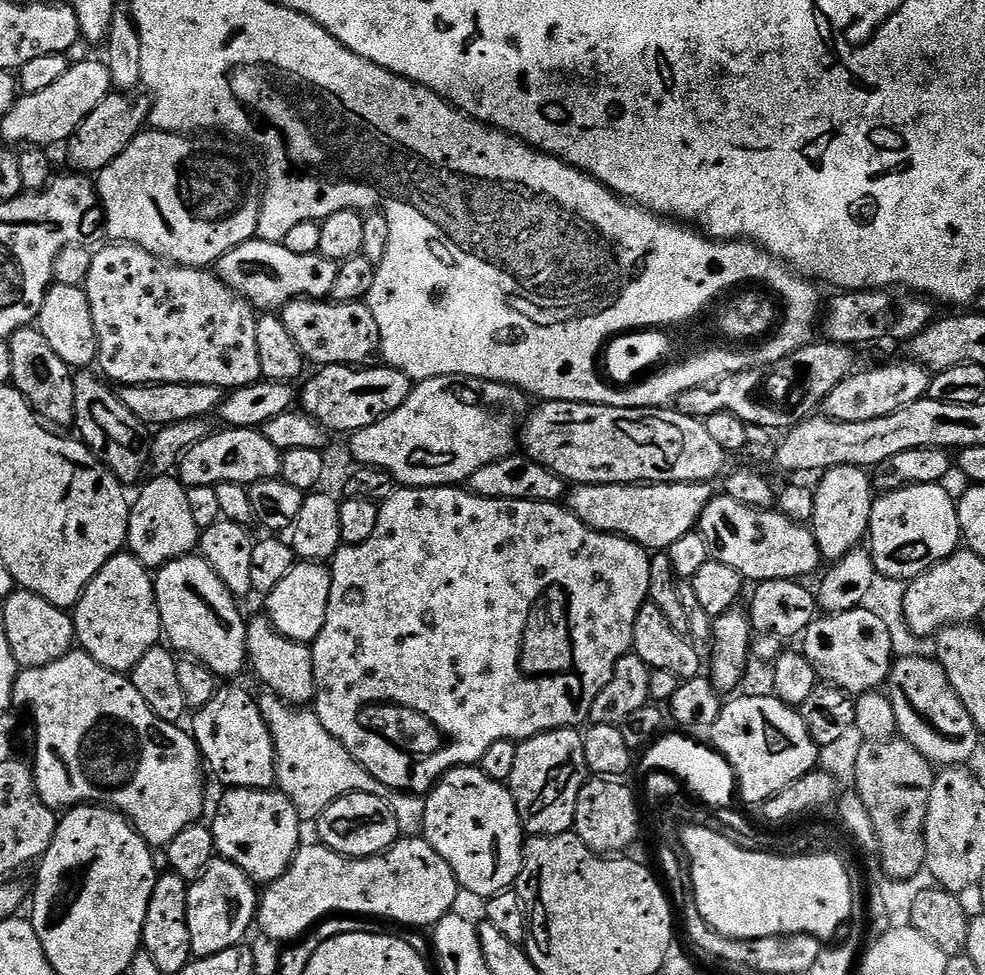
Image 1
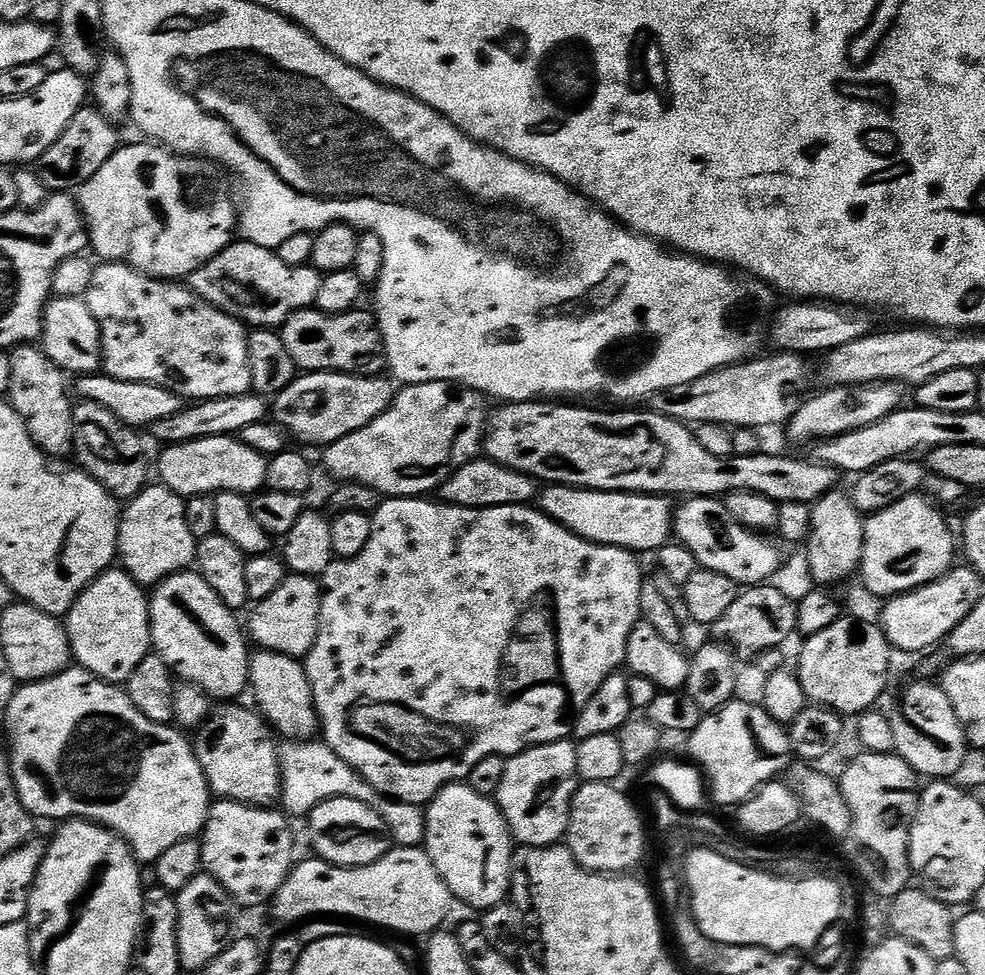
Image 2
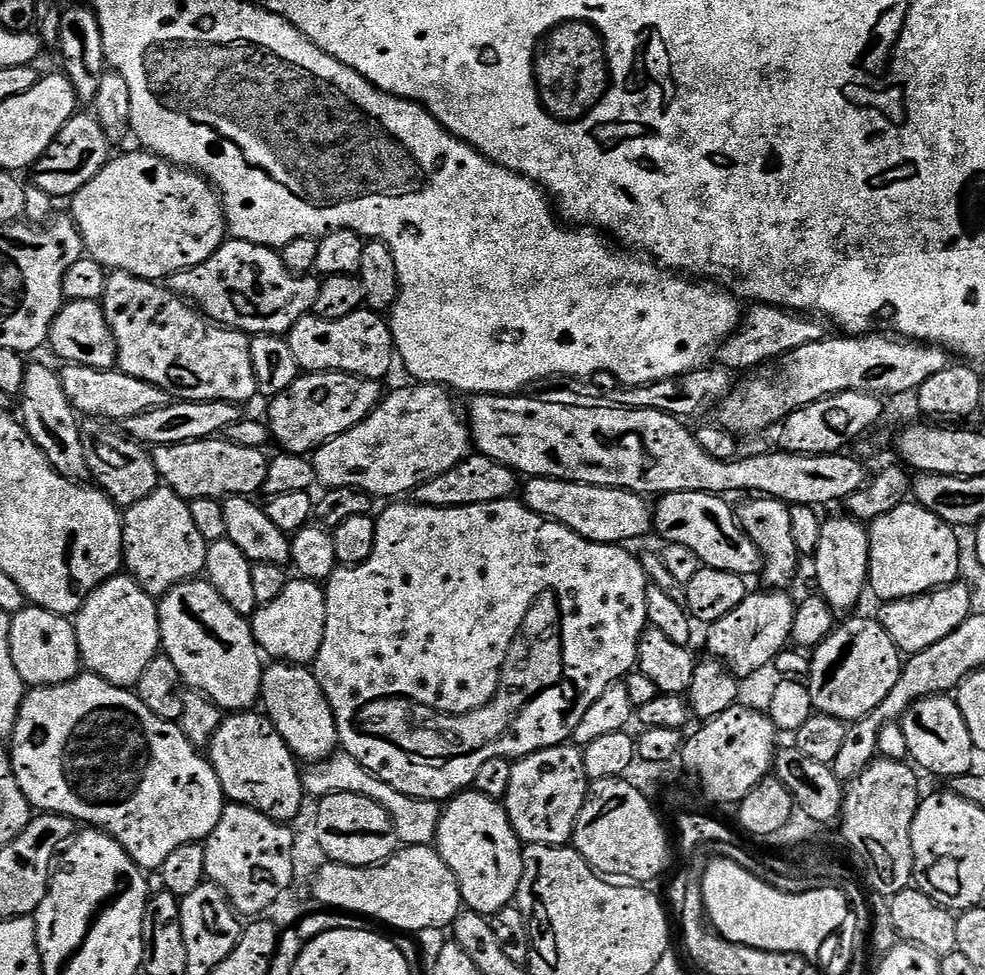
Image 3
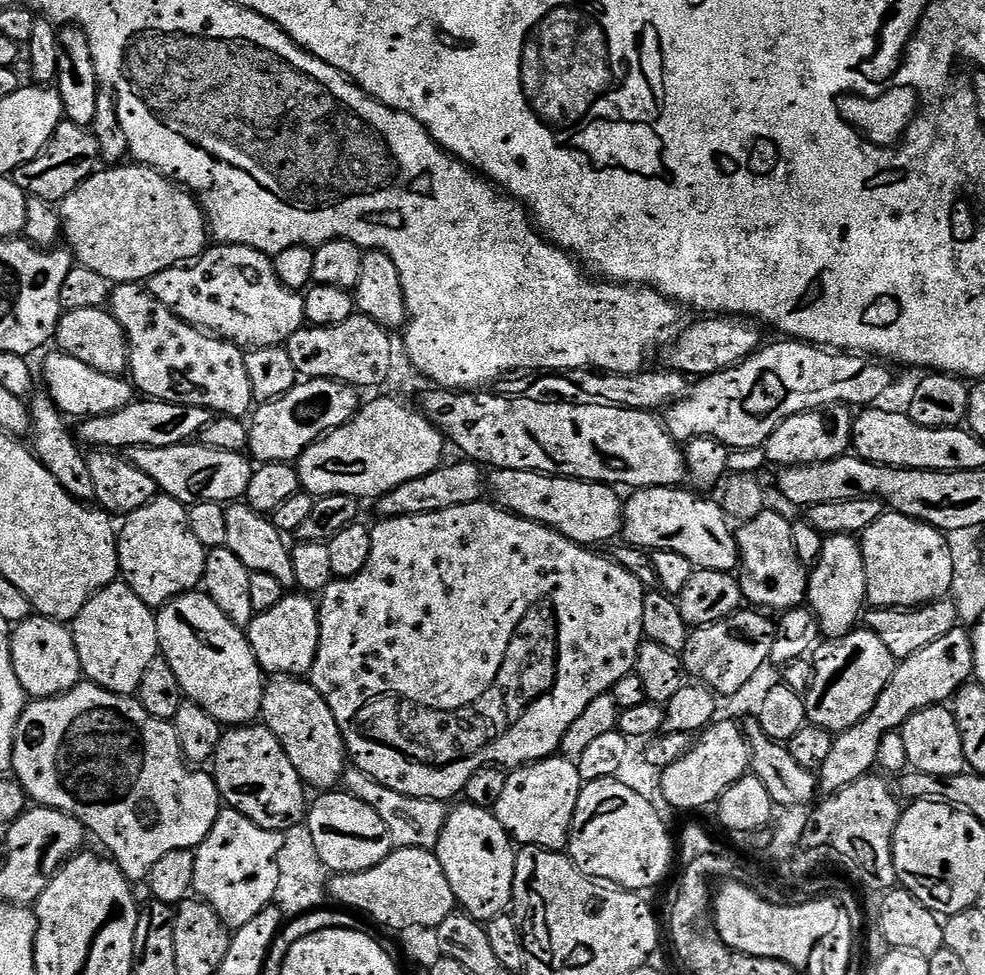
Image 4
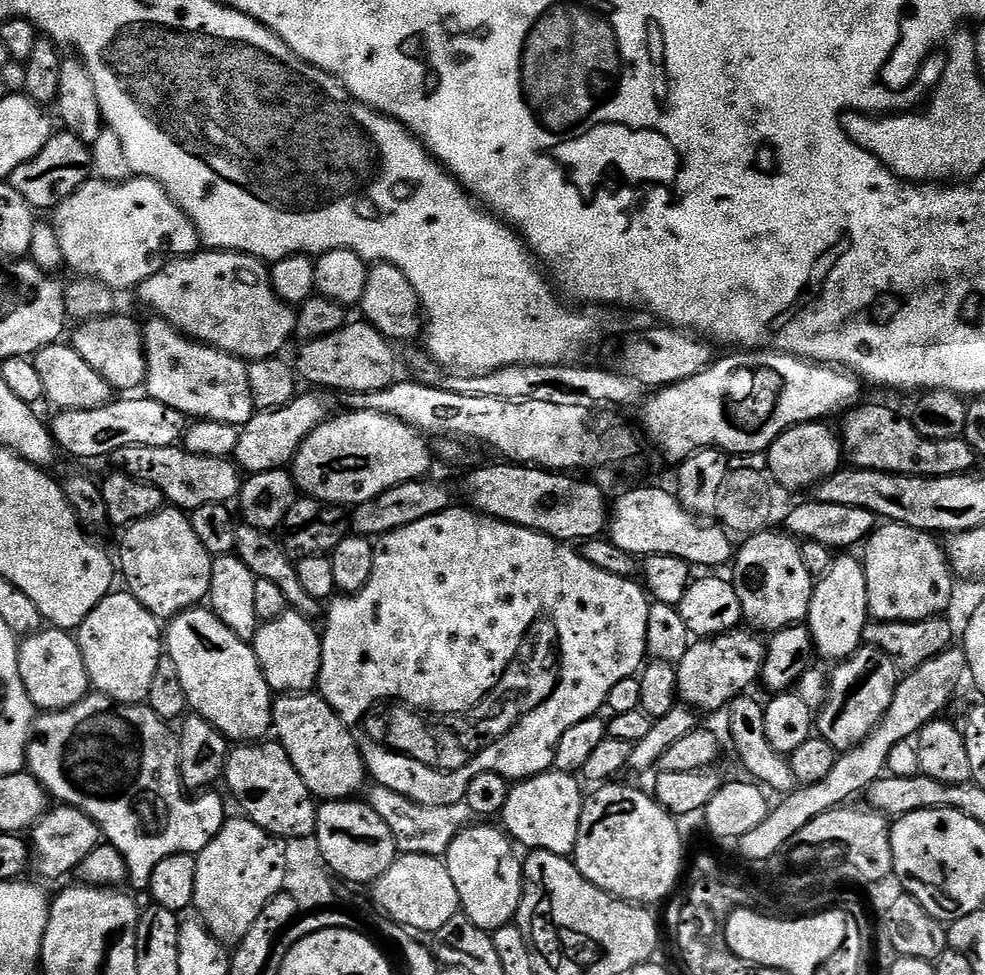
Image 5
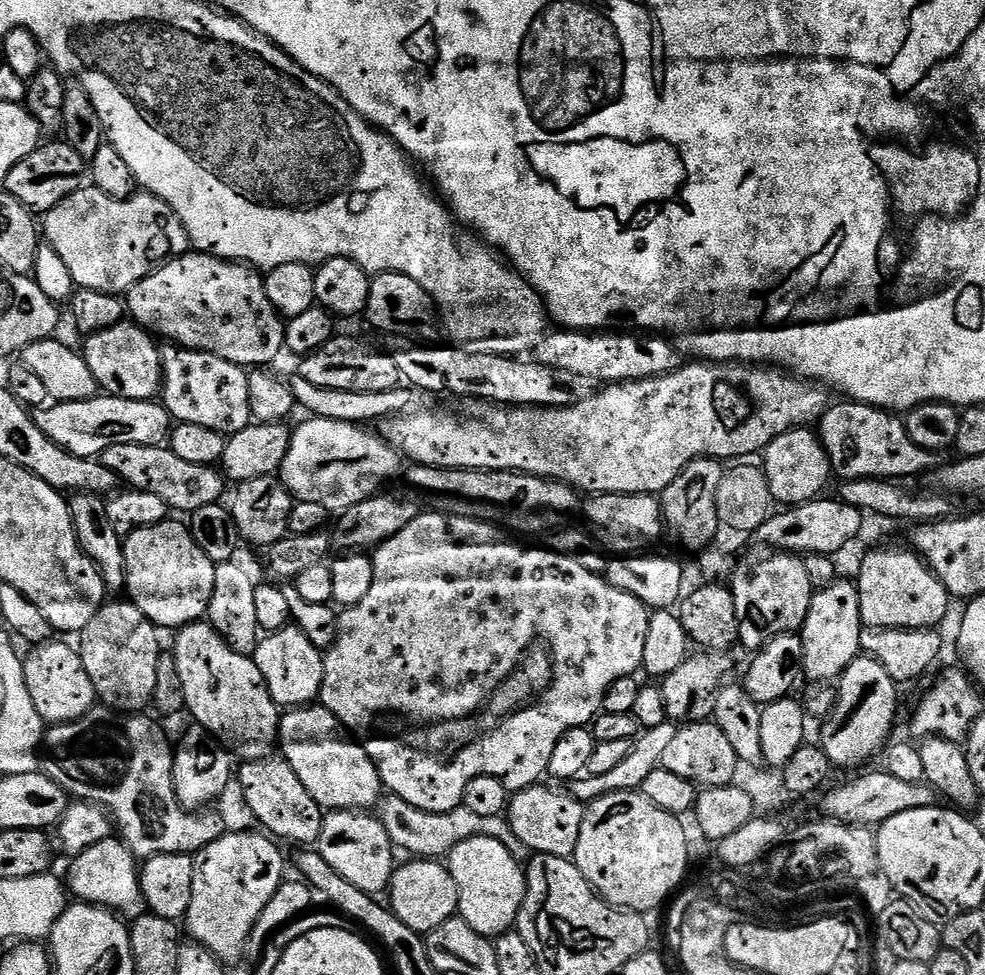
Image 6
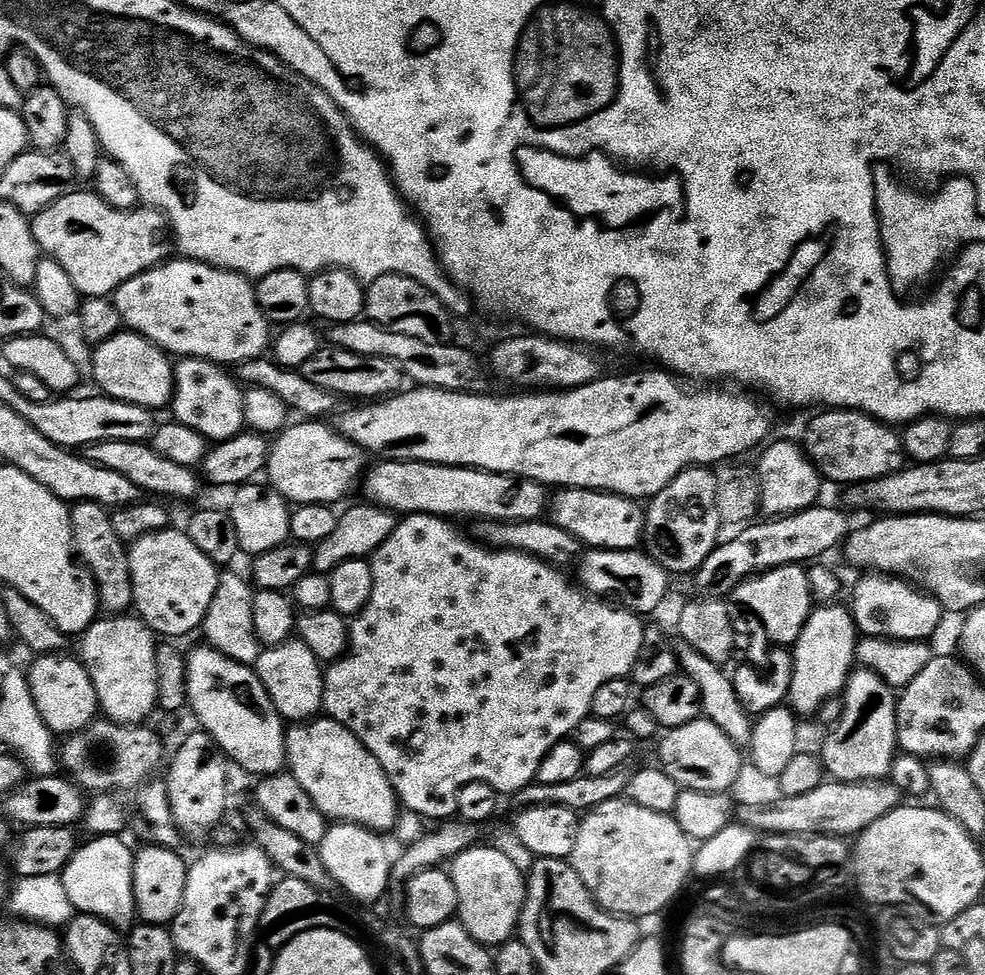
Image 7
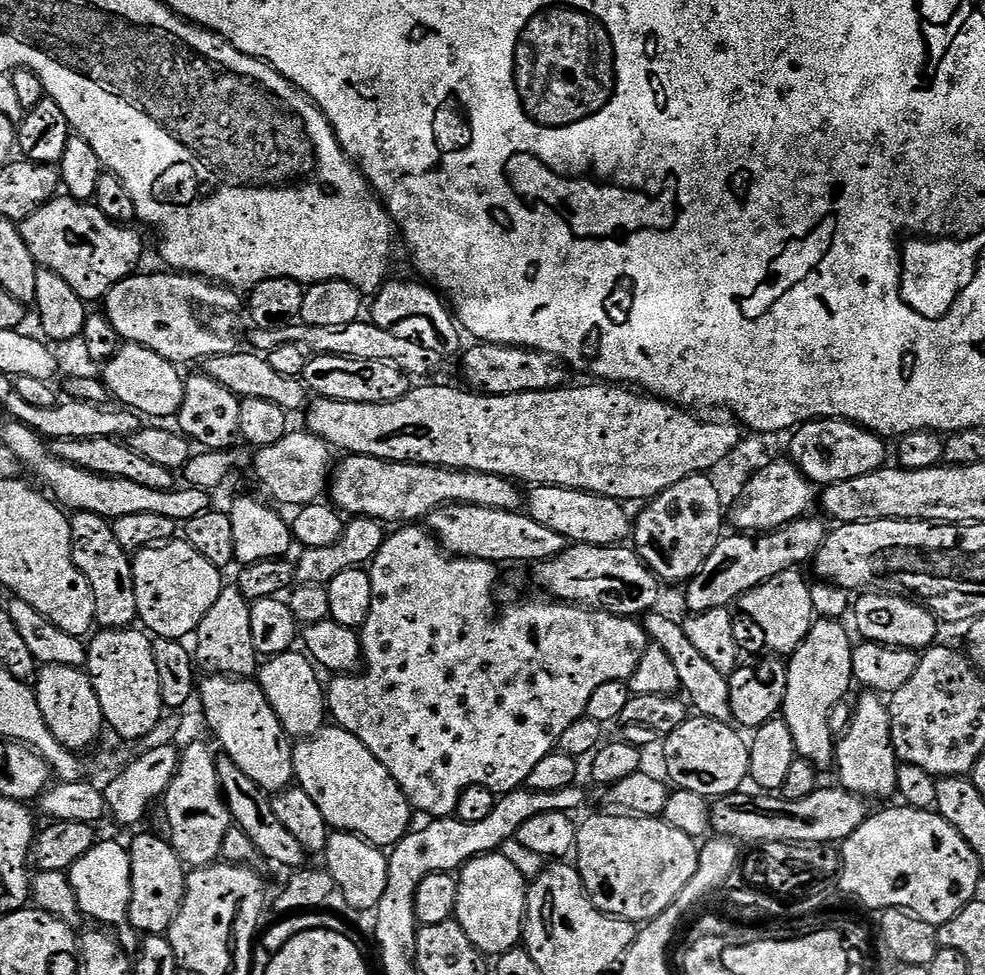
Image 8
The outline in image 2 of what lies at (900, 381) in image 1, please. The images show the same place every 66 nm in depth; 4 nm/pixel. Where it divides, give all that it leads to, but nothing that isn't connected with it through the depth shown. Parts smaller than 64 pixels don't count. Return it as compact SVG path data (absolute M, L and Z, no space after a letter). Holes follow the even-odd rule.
M899 382L887 384L842 384L828 386L825 392L809 395L804 404L786 425L788 436L792 440L812 440L823 442L833 440L835 436L844 436L854 430L862 430L892 412L905 403L905 385Z

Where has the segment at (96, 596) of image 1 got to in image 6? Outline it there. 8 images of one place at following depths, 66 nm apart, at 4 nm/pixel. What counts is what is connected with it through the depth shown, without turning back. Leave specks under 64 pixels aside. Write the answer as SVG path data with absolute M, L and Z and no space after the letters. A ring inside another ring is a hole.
M131 602L124 604L105 603L103 608L90 618L90 626L86 626L78 634L78 651L82 658L82 666L86 666L86 674L90 674L90 682L94 682L99 703L121 714L140 714L144 707L152 704L154 681L158 678L158 658L162 655L160 636L155 624L151 624Z

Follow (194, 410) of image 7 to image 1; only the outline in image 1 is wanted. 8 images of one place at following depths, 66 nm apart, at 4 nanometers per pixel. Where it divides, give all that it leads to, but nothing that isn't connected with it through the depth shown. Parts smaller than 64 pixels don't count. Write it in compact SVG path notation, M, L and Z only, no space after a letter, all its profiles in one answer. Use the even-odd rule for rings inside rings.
M108 242L105 248L96 248L90 262L90 274L83 282L83 290L88 296L90 314L94 318L96 337L98 338L98 368L109 381L117 380L117 385L129 384L201 384L214 386L221 390L244 388L261 379L258 366L258 312L249 300L244 300L234 290L224 285L220 277L202 268L183 268L181 264L169 264L159 260L154 254L142 250L136 244Z

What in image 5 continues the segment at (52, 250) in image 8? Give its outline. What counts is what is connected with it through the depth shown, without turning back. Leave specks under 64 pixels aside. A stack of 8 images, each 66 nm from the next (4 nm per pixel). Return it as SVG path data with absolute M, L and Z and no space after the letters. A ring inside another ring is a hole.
M89 178L54 209L53 216L60 256L76 271L73 273L106 282L113 290L135 289L146 278L158 274L169 260L195 256L201 247L194 222L153 180L131 178L112 183Z

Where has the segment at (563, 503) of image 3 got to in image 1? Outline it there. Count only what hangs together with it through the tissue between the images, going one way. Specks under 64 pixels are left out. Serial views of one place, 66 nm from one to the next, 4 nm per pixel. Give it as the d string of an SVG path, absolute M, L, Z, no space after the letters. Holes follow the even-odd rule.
M711 483L703 484L578 484L567 493L566 507L586 526L632 540L645 550L667 550L697 527L702 510L712 501Z

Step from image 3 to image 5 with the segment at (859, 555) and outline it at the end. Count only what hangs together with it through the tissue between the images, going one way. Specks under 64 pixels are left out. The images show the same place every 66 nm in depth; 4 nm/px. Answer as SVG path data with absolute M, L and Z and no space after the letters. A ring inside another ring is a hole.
M852 554L837 555L830 570L815 581L812 589L806 627L812 633L815 651L831 662L848 659L862 646L864 628L869 622L864 565Z

